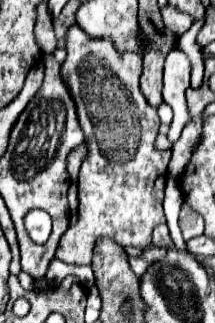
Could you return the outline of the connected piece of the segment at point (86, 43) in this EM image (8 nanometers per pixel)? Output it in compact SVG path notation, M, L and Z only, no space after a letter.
M78 25L68 27L66 53L62 73L78 105L88 155L78 177L78 223L62 235L56 257L70 265L90 265L100 237L110 237L122 247L146 249L152 241L152 229L166 223L162 199L170 149L154 149L160 121L138 87L140 55L120 55L110 41L92 39Z

